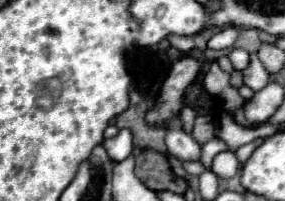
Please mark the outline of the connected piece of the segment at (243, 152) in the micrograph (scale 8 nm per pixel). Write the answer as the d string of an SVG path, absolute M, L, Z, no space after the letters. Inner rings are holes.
M259 138L256 139L255 141L253 141L253 143L247 143L241 147L239 147L239 149L237 149L237 151L235 151L235 155L237 155L237 159L239 159L239 163L241 163L241 165L243 165L243 163L245 163L245 161L247 161L247 159L249 159L249 155L251 155L251 153L253 153L253 151L255 151L255 147L258 147L259 145L261 145L261 143L263 143L264 139L263 138Z

